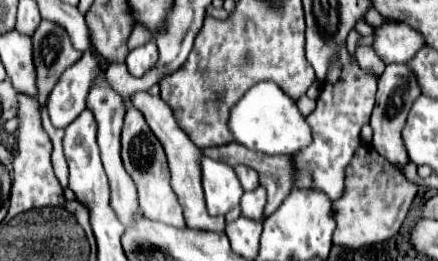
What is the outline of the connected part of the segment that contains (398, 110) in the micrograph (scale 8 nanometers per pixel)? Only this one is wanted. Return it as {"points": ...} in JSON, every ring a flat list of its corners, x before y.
{"points":[[389,64,385,68,385,72,379,78,379,88,377,88,377,102,371,114,371,128,373,128,373,142,371,146,395,168,403,168,409,164,409,156,401,138,403,126,405,126,405,118,411,110,411,104,415,102,415,98,421,94,419,84,415,82,413,74,409,72,409,68,405,64]]}

